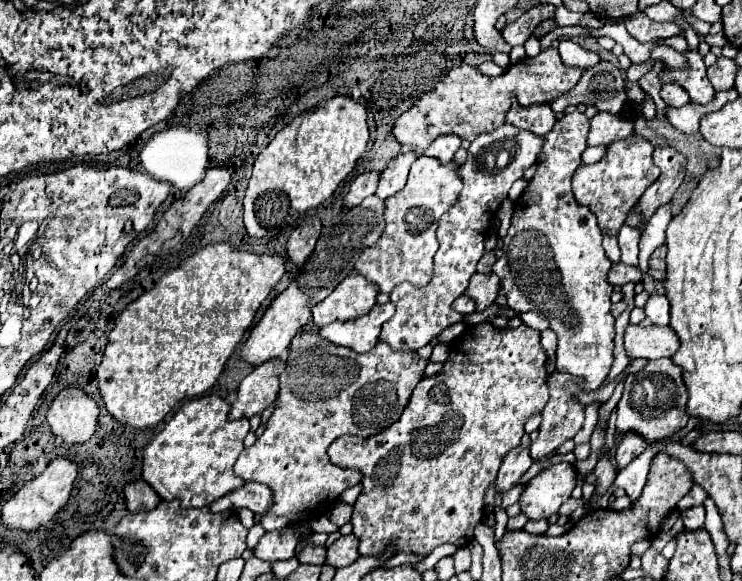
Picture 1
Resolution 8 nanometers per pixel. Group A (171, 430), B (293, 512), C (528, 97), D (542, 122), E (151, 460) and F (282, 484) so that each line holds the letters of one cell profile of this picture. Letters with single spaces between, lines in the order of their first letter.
A E
B F
C
D

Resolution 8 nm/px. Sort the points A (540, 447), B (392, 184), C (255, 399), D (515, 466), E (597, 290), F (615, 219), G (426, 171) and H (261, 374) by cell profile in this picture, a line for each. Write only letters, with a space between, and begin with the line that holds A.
A
B
C H
D
E
F
G

